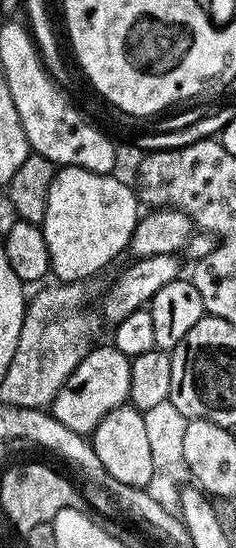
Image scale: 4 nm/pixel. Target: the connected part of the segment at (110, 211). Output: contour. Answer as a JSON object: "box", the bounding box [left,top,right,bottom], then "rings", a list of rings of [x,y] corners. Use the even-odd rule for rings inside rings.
{"box":[41,166,141,283],"rings":[[[76,166],[62,167],[49,188],[49,200],[41,223],[45,244],[49,248],[54,277],[64,283],[83,282],[90,274],[103,270],[122,250],[131,245],[133,228],[141,217],[141,203],[132,187],[111,174],[94,174]]]}

